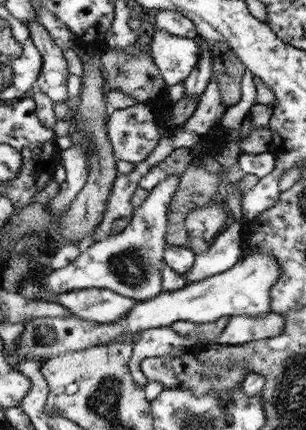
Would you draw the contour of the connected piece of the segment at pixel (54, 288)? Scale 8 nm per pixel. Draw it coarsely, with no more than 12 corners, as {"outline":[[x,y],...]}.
{"outline":[[180,175],[153,187],[122,232],[49,270],[45,290],[163,293],[167,211]]}

